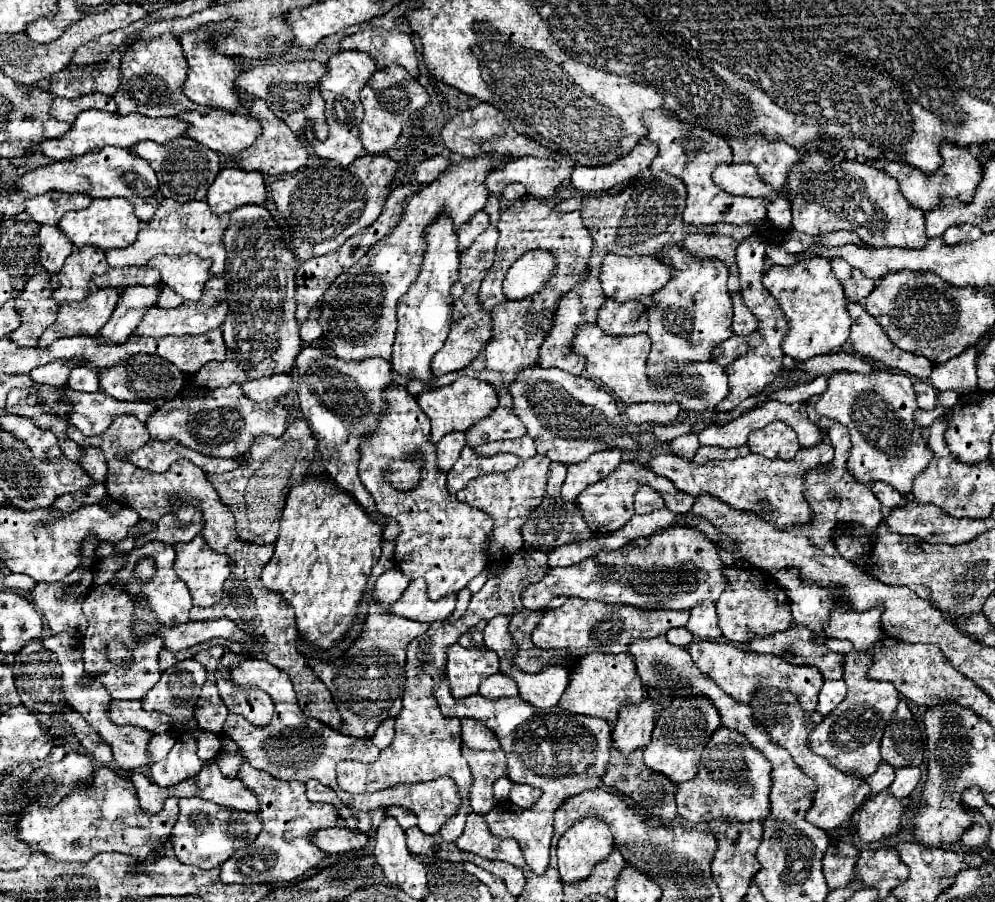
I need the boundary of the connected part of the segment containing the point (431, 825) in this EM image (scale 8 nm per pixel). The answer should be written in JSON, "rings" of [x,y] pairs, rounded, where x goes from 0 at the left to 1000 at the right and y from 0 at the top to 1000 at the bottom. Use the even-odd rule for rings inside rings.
{"rings":[[[442,861],[438,866],[428,866],[417,869],[400,869],[393,874],[386,875],[382,879],[374,880],[351,880],[349,878],[341,877],[340,882],[345,890],[354,897],[360,899],[374,899],[380,895],[394,895],[394,892],[402,892],[408,895],[412,899],[418,901],[420,906],[420,917],[426,924],[440,924],[440,919],[444,917],[444,912],[460,899],[462,892],[462,877],[458,875],[458,868],[452,866],[450,861]]]}

